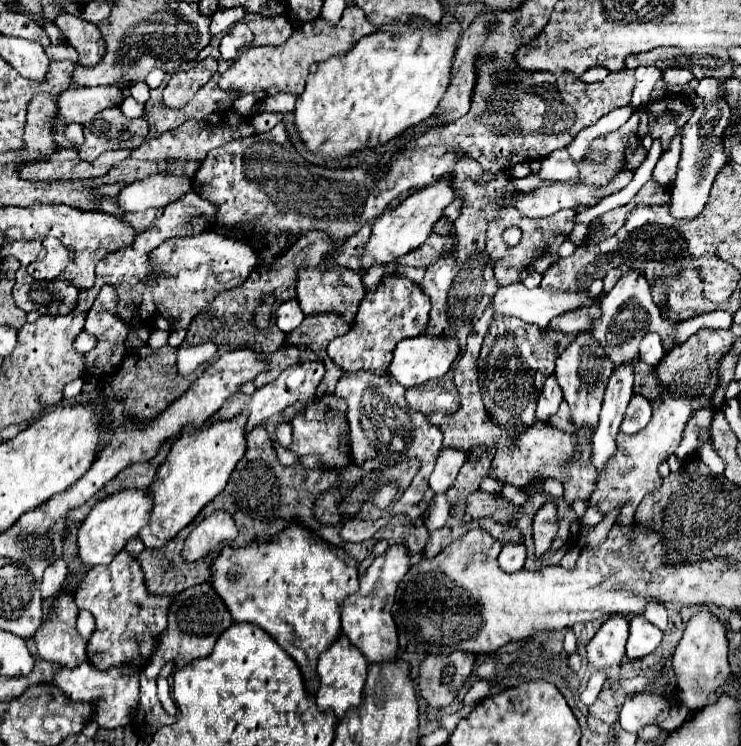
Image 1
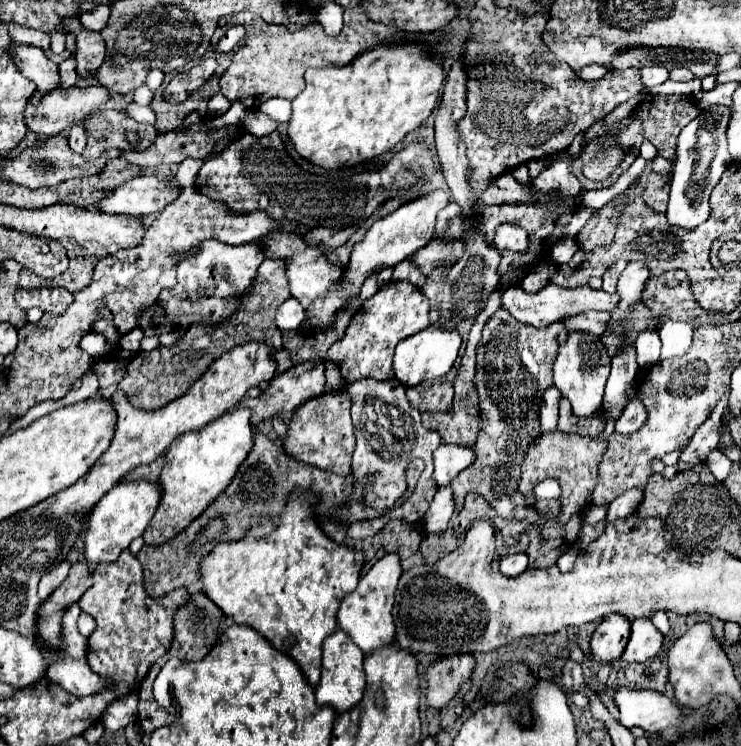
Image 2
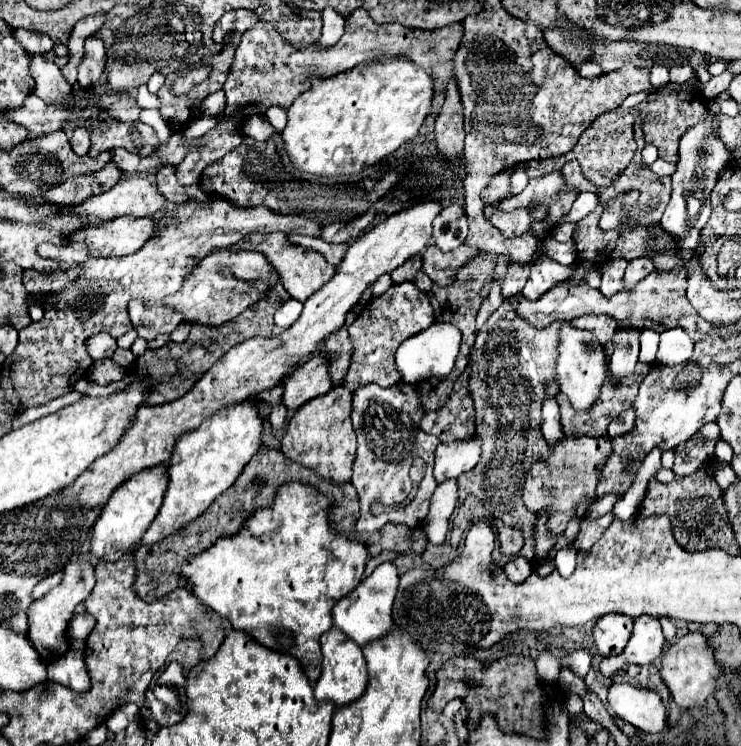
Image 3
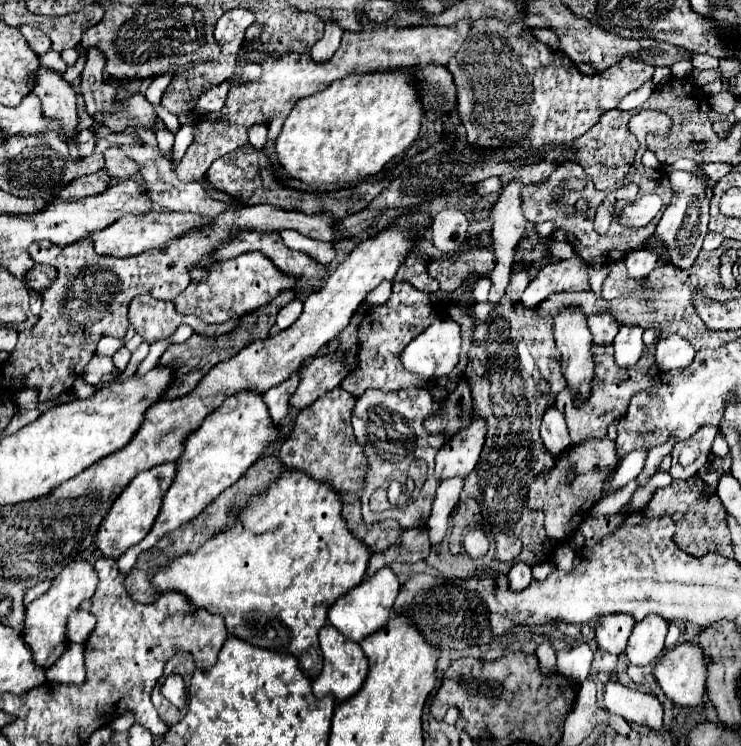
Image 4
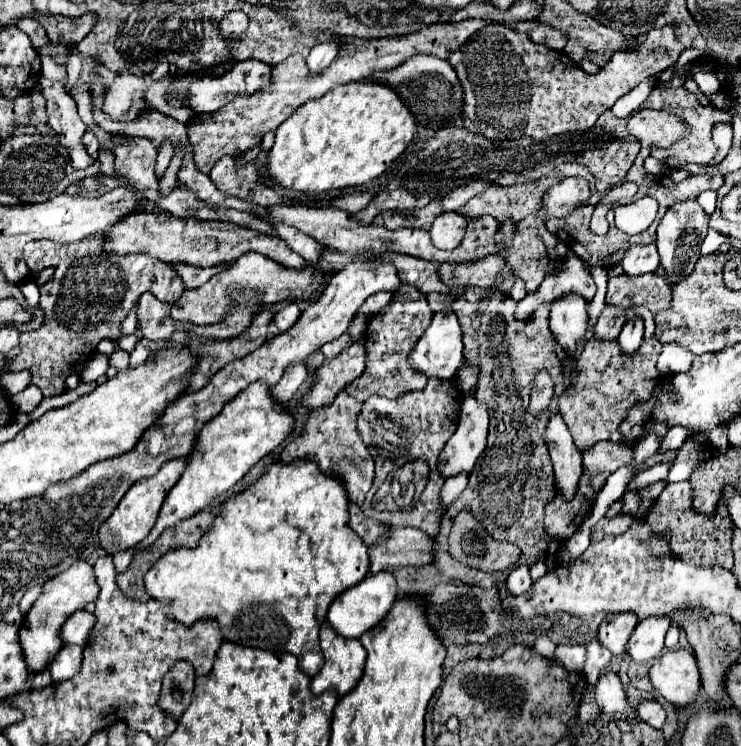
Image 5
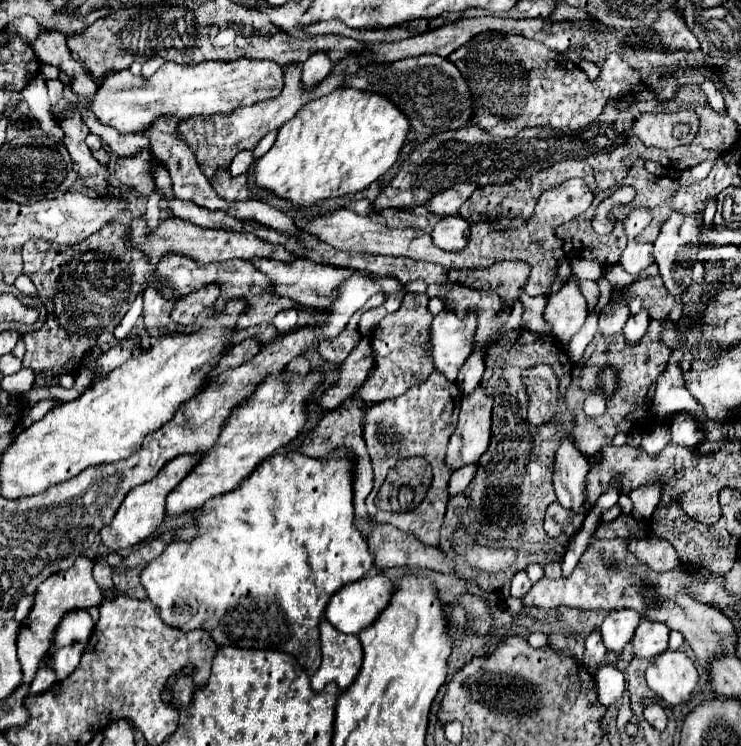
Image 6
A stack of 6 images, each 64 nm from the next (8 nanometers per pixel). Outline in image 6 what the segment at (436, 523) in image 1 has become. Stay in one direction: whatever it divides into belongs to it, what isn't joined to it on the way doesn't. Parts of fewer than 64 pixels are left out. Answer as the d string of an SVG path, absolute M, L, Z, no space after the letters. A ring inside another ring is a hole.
M477 464L464 466L452 474L448 485L448 493L450 496L455 496L463 492L469 486L475 476L477 467Z

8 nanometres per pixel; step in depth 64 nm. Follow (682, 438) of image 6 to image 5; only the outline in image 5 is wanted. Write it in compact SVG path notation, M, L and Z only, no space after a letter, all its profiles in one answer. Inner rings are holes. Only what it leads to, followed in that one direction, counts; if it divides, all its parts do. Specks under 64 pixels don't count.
M674 426L674 428L670 428L670 432L666 434L666 438L664 438L664 442L662 442L662 446L660 446L660 454L662 452L668 452L668 450L678 450L684 442L688 442L688 440L692 440L692 432L690 430L686 430L684 426Z

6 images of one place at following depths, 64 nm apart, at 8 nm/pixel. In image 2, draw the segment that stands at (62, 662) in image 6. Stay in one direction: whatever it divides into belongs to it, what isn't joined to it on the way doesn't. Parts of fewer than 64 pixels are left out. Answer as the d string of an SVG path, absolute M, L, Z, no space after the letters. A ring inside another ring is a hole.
M56 660L56 664L48 666L48 678L78 698L100 692L108 684L90 672L86 660Z

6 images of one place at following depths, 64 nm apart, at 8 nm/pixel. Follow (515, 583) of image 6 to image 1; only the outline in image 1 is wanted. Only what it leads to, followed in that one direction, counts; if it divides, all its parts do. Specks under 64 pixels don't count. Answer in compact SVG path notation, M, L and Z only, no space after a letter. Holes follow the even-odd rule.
M504 544L498 560L500 560L500 568L504 572L518 572L524 568L526 548L522 544Z

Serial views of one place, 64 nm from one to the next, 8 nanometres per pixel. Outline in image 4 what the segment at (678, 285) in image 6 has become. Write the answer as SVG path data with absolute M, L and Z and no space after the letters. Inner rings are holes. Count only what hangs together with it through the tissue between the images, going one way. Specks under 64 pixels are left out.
M672 172L670 182L674 188L674 196L656 226L656 236L662 242L662 248L668 252L668 262L680 270L686 270L694 264L698 252L702 250L702 242L708 234L710 204L704 198L706 192L704 180L706 180L704 176L694 176L690 172Z

